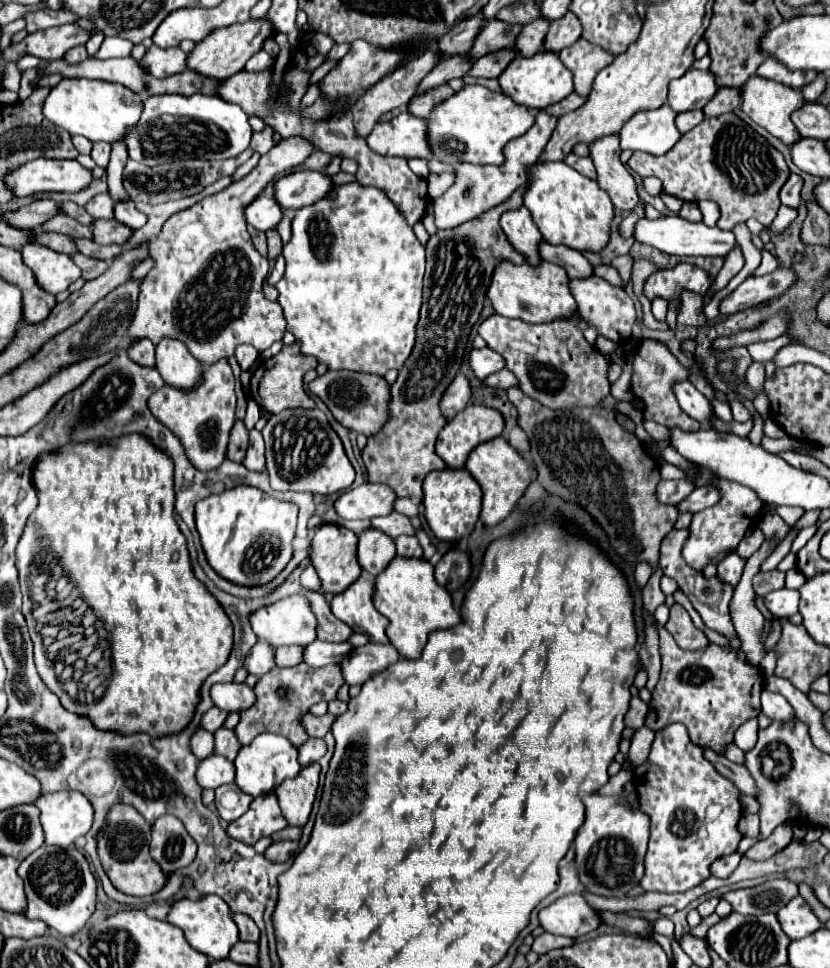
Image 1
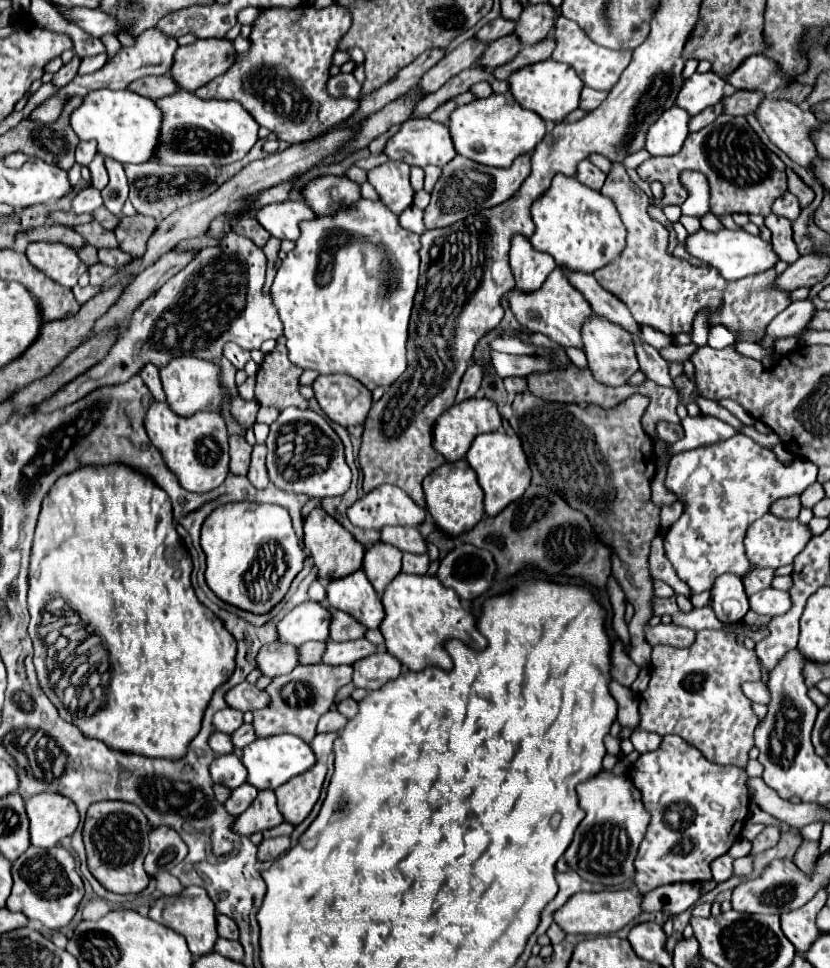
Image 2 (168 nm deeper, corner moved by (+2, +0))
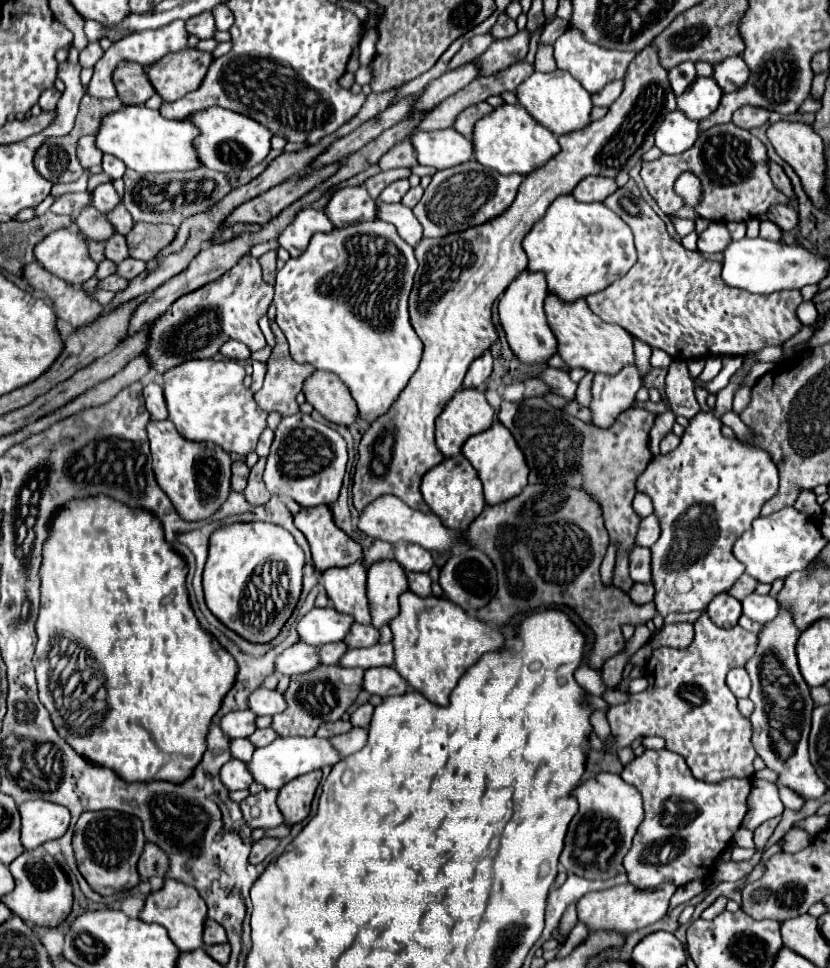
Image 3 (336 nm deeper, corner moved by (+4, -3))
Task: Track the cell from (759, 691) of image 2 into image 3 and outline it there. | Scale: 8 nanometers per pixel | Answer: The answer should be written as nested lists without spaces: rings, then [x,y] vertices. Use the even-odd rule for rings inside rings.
[[[732,668],[726,676],[726,684],[734,692],[736,698],[748,698],[748,694],[750,694],[750,676],[744,668]]]

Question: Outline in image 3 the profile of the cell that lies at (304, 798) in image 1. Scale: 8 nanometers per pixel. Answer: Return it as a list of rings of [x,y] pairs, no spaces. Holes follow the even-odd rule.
[[[322,770],[298,776],[298,780],[290,780],[278,794],[278,808],[284,814],[284,822],[298,824],[310,814],[310,804],[320,784]]]

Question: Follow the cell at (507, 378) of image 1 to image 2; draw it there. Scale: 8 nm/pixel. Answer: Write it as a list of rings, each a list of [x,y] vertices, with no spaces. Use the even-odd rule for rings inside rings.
[[[506,377],[504,387],[506,387],[506,391],[522,393],[522,391],[526,391],[526,379],[524,377]]]

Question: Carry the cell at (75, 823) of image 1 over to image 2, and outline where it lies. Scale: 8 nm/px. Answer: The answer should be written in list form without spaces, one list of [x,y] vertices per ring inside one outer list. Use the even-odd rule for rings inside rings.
[[[38,793],[26,801],[30,817],[30,841],[34,847],[54,847],[80,825],[76,805],[58,793]]]

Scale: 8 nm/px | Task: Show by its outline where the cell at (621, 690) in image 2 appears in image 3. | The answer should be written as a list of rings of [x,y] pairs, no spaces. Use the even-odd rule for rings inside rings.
[[[582,664],[582,668],[576,670],[574,678],[576,678],[576,682],[578,682],[580,686],[584,686],[584,688],[588,690],[588,694],[602,696],[604,690],[606,690],[606,688],[604,688],[604,682],[602,682],[602,678],[600,678],[600,674],[598,674],[598,670],[592,670],[588,664]]]

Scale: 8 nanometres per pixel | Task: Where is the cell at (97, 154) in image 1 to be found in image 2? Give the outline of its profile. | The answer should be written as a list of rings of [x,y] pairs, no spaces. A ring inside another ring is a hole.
[[[100,153],[94,155],[94,161],[88,165],[88,169],[92,175],[92,187],[104,189],[104,185],[108,183],[108,173],[106,173],[106,165],[104,165],[104,157]]]

